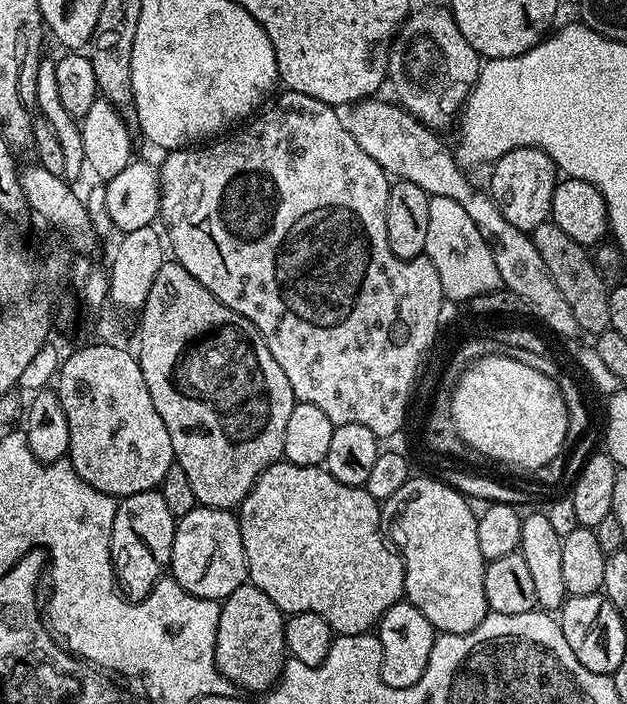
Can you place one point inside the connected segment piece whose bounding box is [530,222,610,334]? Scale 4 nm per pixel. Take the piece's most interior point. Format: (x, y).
(576, 274)

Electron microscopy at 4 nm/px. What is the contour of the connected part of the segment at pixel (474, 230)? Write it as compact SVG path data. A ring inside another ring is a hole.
M431 197L430 226L426 230L424 255L434 270L438 270L438 282L442 282L445 301L469 302L478 295L495 292L501 287L498 266L494 266L490 246L486 246L478 226L470 222L470 214L466 214L454 198Z

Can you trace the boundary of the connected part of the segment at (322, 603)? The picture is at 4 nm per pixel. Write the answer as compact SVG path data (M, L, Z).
M287 462L271 464L256 479L256 484L250 490L250 494L241 502L238 509L238 519L242 534L242 546L248 563L248 580L258 590L262 590L262 594L266 594L266 598L270 598L270 602L274 602L274 606L278 606L281 612L285 614L294 612L322 614L322 618L326 618L326 622L332 627L333 633L353 636L363 632L372 632L379 625L382 614L386 614L386 610L390 610L390 606L401 603L404 596L404 561L390 547L389 541L382 531L381 505L362 486L355 488L349 484L338 482L338 478L334 478L328 472L327 467L311 468L310 466L298 466Z

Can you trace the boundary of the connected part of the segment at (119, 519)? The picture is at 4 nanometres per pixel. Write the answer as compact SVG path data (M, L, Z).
M159 490L130 494L117 503L112 523L112 569L116 572L116 583L125 600L139 602L147 598L159 580L165 579L172 563L172 547L176 533L177 517L170 514L166 498Z

